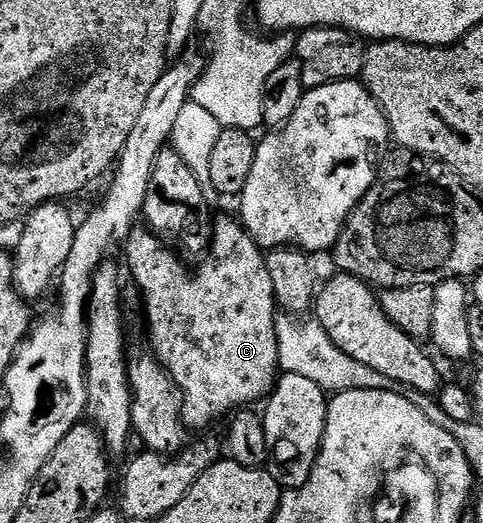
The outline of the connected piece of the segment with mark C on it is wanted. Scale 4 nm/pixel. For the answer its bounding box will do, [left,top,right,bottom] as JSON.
[124,220,280,431]

